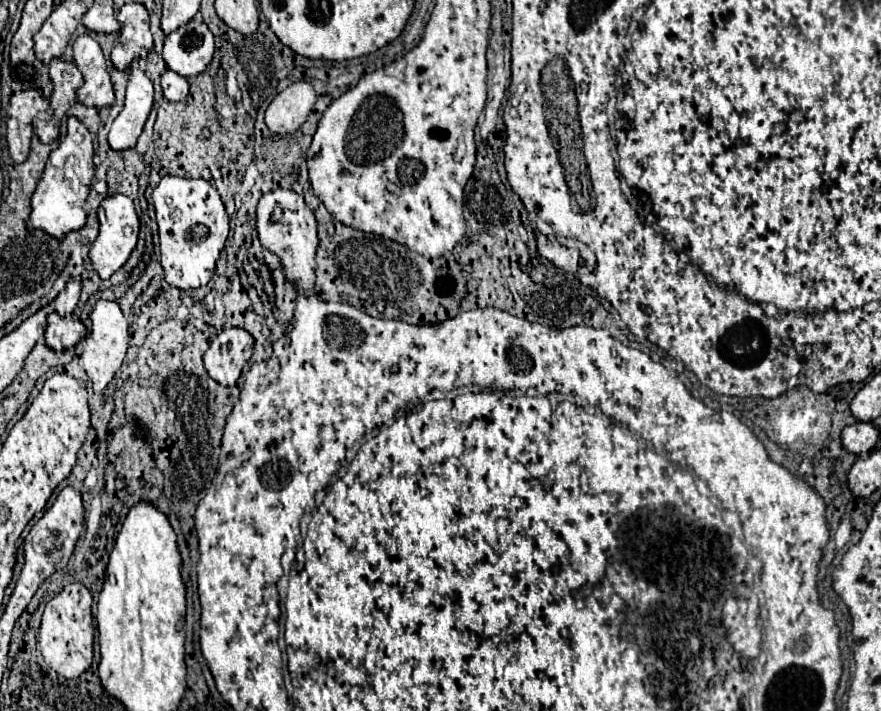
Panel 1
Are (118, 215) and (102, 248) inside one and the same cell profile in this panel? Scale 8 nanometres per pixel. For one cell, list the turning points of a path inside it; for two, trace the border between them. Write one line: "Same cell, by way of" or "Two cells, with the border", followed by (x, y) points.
Same cell, by way of (111, 231)

